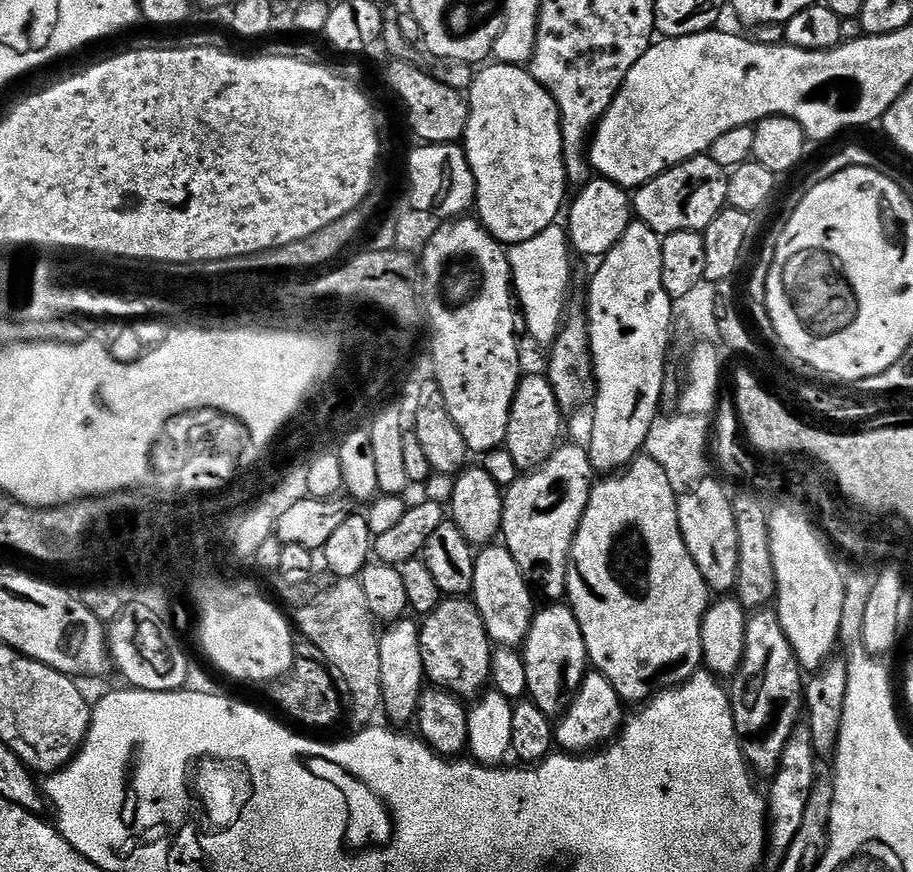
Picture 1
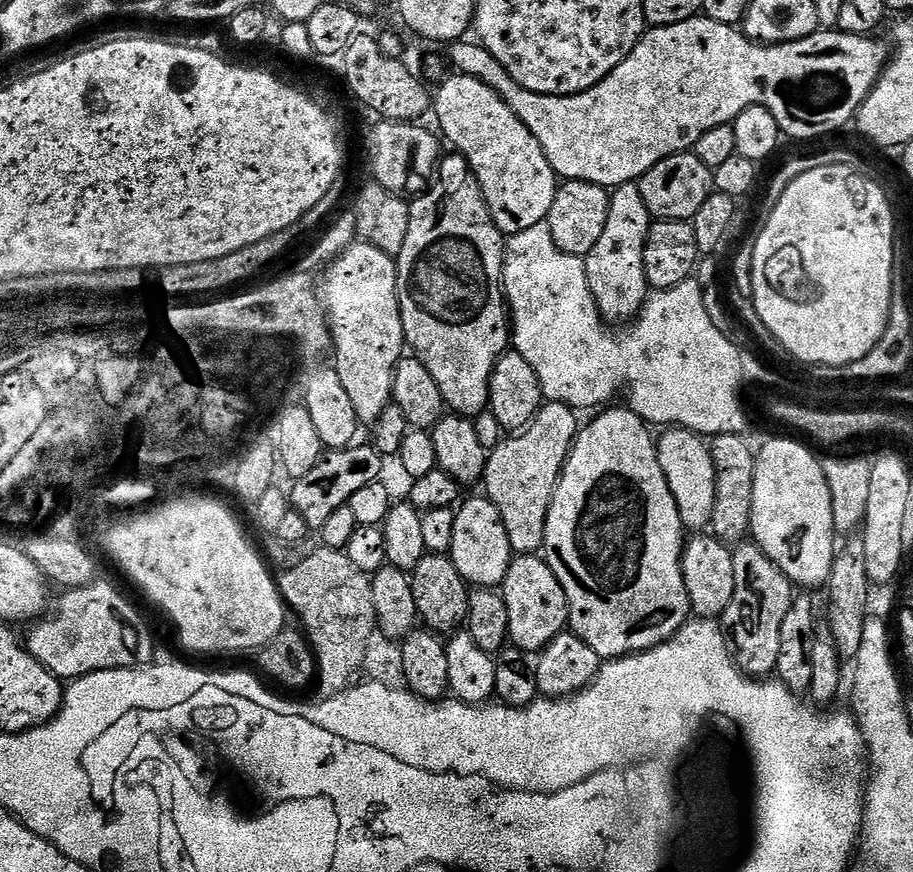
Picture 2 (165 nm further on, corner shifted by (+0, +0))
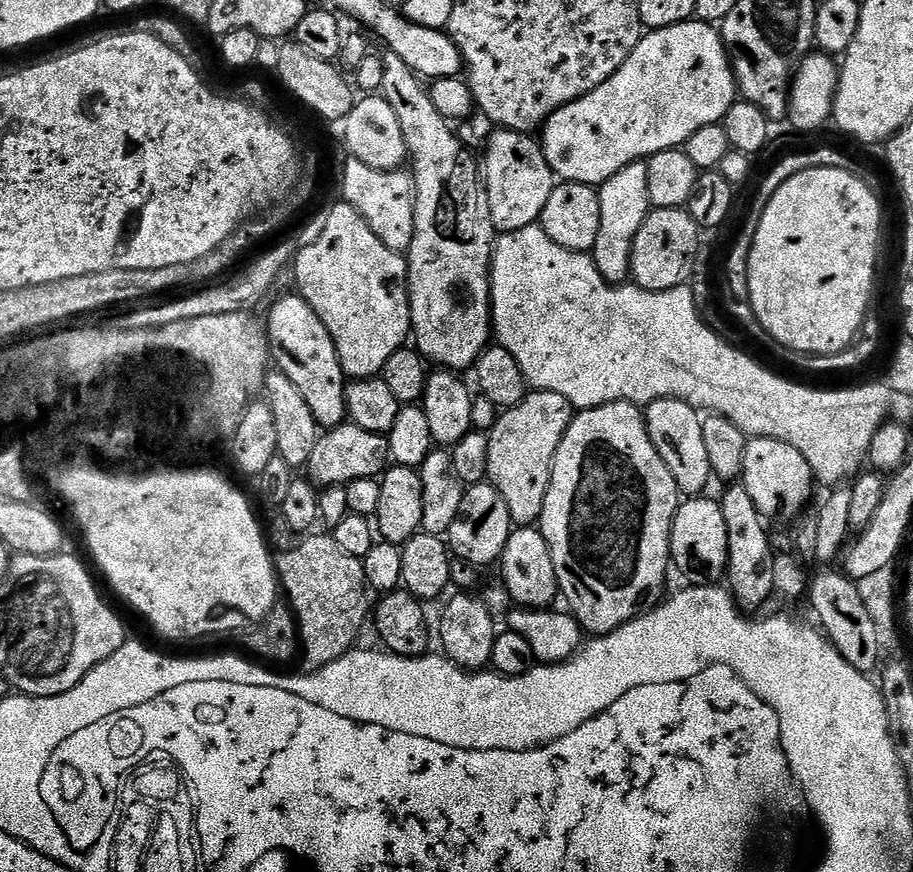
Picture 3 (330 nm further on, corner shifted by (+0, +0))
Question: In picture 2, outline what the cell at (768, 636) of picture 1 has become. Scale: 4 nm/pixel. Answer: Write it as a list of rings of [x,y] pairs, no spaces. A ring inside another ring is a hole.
[[[755,542],[741,543],[732,553],[732,561],[736,567],[734,604],[737,609],[740,607],[740,613],[736,616],[736,629],[733,630],[732,636],[730,632],[730,640],[734,645],[734,659],[745,676],[768,678],[777,671],[779,666],[779,655],[782,651],[782,624],[786,619],[786,614],[790,612],[794,597],[794,585],[786,574],[782,574],[780,567]]]

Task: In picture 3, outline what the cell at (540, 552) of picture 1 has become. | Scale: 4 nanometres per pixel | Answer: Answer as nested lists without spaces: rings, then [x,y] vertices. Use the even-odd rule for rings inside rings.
[[[529,391],[513,408],[499,413],[496,425],[488,432],[488,479],[502,494],[502,502],[510,509],[513,525],[532,526],[542,514],[546,502],[546,490],[550,490],[550,478],[554,466],[554,454],[562,446],[562,438],[570,426],[574,409],[572,404],[553,392]]]

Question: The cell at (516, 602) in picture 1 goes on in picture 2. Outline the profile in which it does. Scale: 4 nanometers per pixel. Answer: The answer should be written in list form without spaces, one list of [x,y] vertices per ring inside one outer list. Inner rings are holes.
[[[491,499],[468,500],[455,509],[456,542],[452,564],[473,589],[499,589],[508,576],[514,559],[510,534],[506,534],[506,522]]]

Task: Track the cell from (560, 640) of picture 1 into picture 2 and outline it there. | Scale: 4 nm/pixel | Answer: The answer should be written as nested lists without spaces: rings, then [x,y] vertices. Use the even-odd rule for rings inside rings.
[[[536,554],[517,555],[502,585],[507,605],[509,639],[516,647],[538,654],[548,648],[569,627],[568,599],[557,576],[547,561]]]

